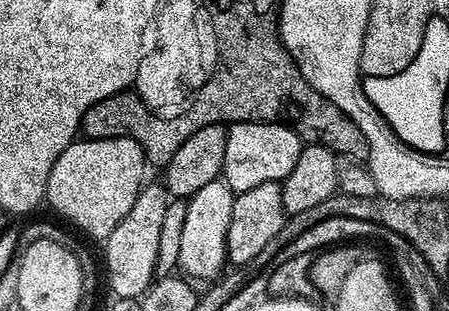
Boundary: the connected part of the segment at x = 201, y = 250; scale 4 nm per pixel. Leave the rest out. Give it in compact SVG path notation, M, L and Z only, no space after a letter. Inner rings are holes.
M218 179L207 183L207 187L199 187L199 191L195 191L195 195L185 201L185 218L179 235L179 266L182 270L186 269L184 272L190 278L213 279L221 273L221 268L226 268L229 255L227 227L231 227L234 196L233 188L225 180Z

